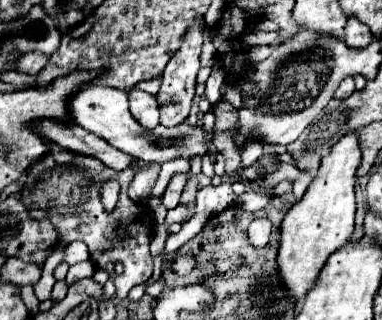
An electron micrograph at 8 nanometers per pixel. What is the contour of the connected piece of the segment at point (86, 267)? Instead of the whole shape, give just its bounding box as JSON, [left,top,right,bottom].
[65,261,95,285]

